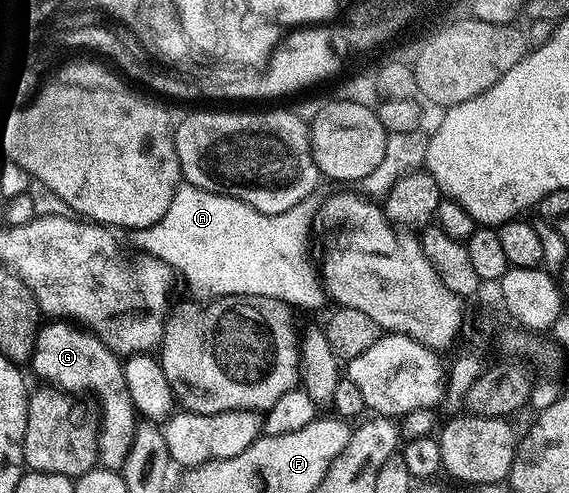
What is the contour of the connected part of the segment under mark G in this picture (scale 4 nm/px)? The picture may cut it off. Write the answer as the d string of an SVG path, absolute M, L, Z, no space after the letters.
M49 320L37 332L31 367L49 384L56 384L66 392L81 396L86 390L101 401L105 410L113 410L102 419L99 426L97 460L109 470L121 470L131 452L133 433L139 425L133 409L131 392L127 392L127 380L122 359L103 344L89 330L68 320Z

